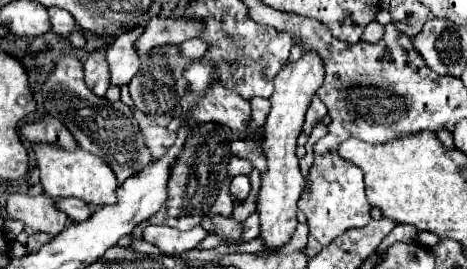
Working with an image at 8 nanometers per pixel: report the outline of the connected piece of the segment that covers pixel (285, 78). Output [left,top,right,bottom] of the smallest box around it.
[258,51,324,253]

